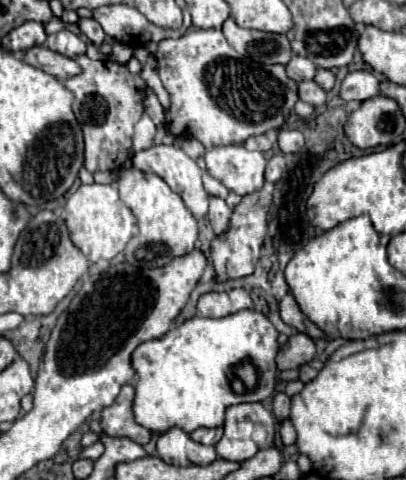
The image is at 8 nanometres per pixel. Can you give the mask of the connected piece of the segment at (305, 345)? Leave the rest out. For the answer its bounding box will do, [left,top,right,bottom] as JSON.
[276,333,316,371]

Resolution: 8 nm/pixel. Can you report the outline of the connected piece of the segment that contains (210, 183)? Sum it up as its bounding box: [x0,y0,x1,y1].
[202,171,228,197]

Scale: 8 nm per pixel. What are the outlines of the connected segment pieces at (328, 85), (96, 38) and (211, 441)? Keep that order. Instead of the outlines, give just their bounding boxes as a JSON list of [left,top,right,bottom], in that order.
[[314,69,334,91],[78,19,104,45],[190,429,222,445]]

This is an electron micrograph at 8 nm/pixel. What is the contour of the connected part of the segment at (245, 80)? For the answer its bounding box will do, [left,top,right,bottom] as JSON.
[156,29,298,149]

